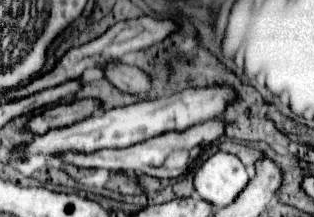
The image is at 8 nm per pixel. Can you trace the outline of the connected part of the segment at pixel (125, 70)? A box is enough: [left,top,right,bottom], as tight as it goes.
[104,62,152,94]

